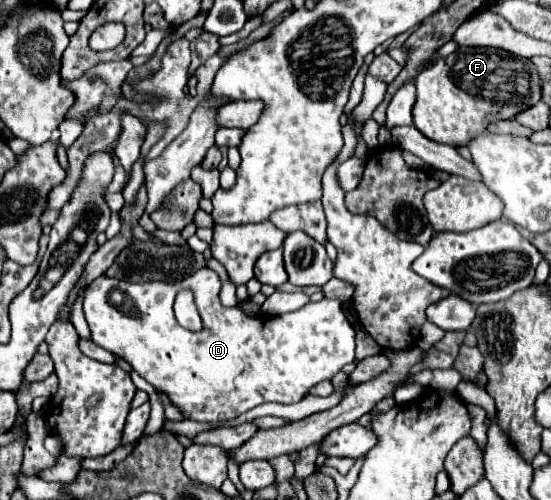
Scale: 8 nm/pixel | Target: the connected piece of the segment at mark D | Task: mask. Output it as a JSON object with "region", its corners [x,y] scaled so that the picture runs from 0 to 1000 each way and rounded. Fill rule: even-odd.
{"region":[[[376,534],[321,566],[234,566],[220,558],[176,554],[176,562],[158,574],[151,598],[165,682],[205,710],[223,714],[263,762],[270,762],[281,778],[292,778],[336,838],[368,846],[423,842],[485,802],[539,806],[561,786],[564,774],[601,758],[630,726],[644,722],[644,658],[626,634],[619,602],[586,598],[579,606],[557,606],[550,618],[532,626],[503,634],[456,634],[441,626],[437,614],[405,614],[397,602],[397,578],[401,562],[394,546]],[[328,578],[347,578],[354,590],[354,610],[368,638],[368,658],[358,666],[332,658],[314,630],[314,602]]]}

